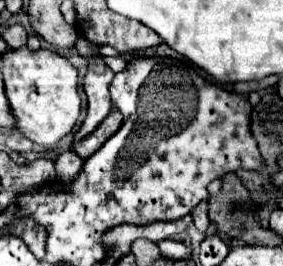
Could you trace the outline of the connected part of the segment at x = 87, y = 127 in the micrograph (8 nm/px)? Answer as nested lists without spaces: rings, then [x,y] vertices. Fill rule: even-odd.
[[[98,55],[88,61],[88,73],[84,77],[84,91],[88,95],[88,115],[80,127],[80,131],[74,137],[74,143],[78,139],[84,139],[90,135],[112,111],[112,101],[108,93],[110,79],[114,79],[114,71],[104,63],[104,57]]]

